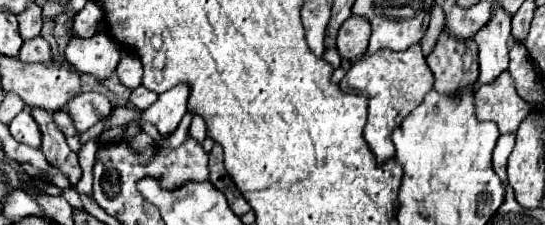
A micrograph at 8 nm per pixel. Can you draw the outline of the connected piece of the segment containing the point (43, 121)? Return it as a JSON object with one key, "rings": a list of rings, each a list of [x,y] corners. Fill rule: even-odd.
{"rings":[[[31,107],[29,113],[41,129],[41,135],[43,135],[41,151],[43,151],[43,155],[47,157],[49,163],[59,167],[69,177],[69,181],[73,185],[77,185],[77,181],[81,179],[81,167],[77,161],[77,153],[69,149],[65,135],[59,131],[59,127],[53,121],[53,115],[49,111],[39,109],[39,107]]]}

